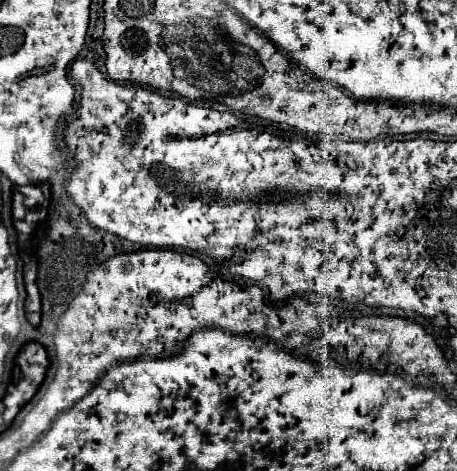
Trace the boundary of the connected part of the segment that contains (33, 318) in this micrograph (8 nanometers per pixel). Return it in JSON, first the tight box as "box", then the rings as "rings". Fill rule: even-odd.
{"box":[25,282,41,328],"rings":[[[31,282],[27,288],[27,300],[25,300],[25,312],[27,312],[27,320],[37,328],[39,320],[41,320],[41,300],[39,300],[39,290],[35,286],[35,282]]]}

